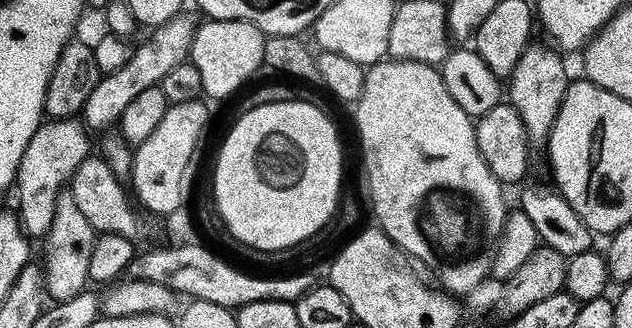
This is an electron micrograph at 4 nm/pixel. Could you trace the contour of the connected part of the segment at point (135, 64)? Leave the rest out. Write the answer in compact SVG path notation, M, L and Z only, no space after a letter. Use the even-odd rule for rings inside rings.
M186 16L173 17L163 25L157 26L151 32L154 34L147 41L133 46L130 57L124 63L124 67L120 67L120 71L112 71L99 79L80 112L80 120L87 130L113 130L115 125L121 122L128 103L132 103L132 99L136 99L140 91L148 91L148 87L153 85L161 86L164 75L168 75L172 67L176 67L181 61L189 58L190 48L194 42L196 21Z

